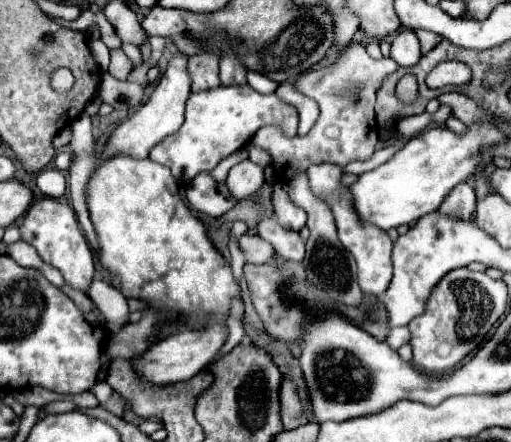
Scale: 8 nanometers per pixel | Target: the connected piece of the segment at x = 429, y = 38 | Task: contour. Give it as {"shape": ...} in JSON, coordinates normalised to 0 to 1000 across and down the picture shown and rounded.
{"shape":[[[814,68],[814,79],[818,88],[822,88],[822,102],[826,102],[826,120],[838,120],[841,111],[849,111],[853,106],[853,88],[855,100],[859,100],[867,84],[853,75],[834,68]]]}

